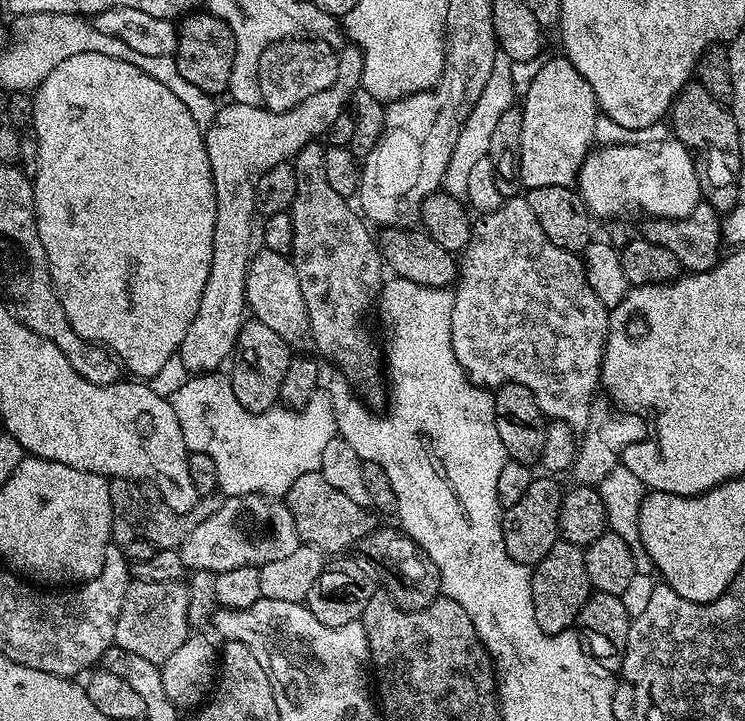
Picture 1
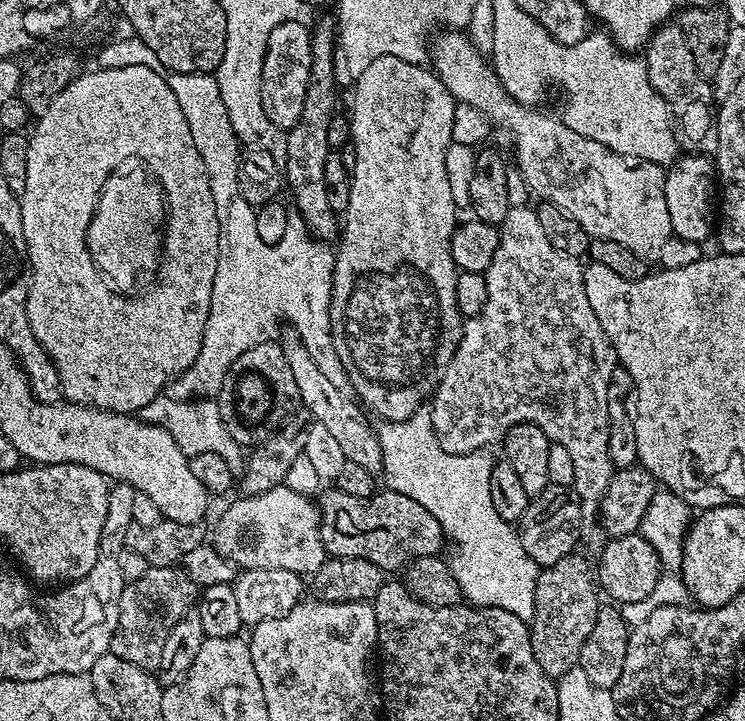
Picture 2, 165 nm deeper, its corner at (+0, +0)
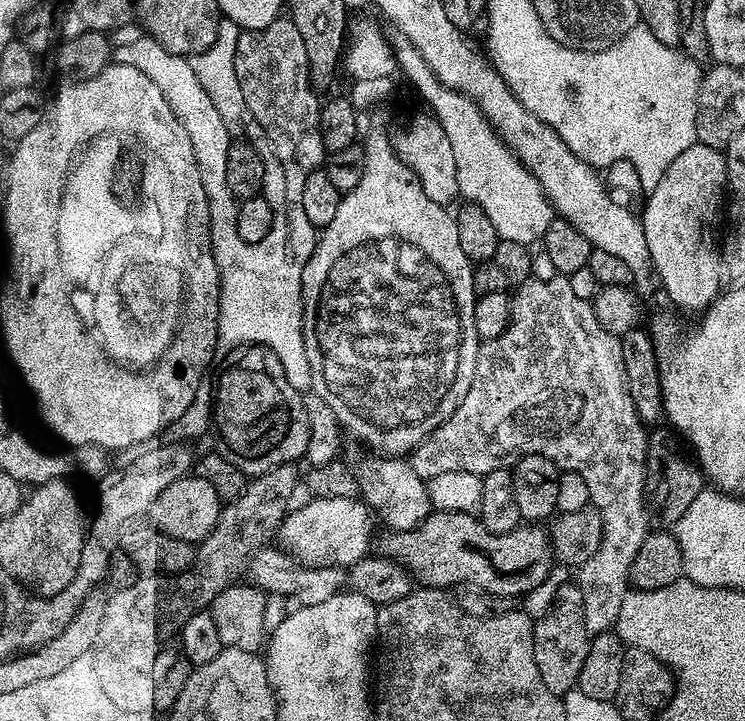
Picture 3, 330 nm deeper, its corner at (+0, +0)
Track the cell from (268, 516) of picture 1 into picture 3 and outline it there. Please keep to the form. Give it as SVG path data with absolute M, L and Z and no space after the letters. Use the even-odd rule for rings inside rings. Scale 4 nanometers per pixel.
M318 496L315 498L309 498L304 505L300 507L293 507L289 511L288 515L284 518L284 523L280 525L278 529L278 536L281 536L283 547L287 549L291 555L295 556L297 560L306 564L330 564L333 566L351 566L354 562L358 562L362 557L369 555L371 546L374 544L374 536L372 540L372 518L374 519L373 513L367 504L364 503L363 499L351 496L350 498L326 498L325 496Z

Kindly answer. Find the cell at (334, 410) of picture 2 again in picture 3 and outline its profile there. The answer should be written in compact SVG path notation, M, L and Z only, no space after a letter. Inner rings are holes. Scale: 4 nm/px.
M380 454L375 458L377 460L364 460L360 465L355 465L359 495L378 516L380 514L384 518L389 529L405 532L416 528L434 508L432 499L428 497L425 477L416 473L411 463L400 456Z

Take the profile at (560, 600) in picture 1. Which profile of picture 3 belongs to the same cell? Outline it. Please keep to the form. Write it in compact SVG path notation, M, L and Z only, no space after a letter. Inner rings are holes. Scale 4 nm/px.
M561 583L560 594L551 609L535 621L534 630L534 662L538 662L538 674L542 674L542 682L554 695L565 696L580 683L582 662L586 662L586 650L590 633L584 625L582 614L582 594L575 583Z

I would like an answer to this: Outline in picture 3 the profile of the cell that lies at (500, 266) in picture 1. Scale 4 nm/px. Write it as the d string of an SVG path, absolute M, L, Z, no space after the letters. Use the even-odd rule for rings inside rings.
M552 278L556 280L532 280L525 279L516 285L511 293L512 309L510 310L510 320L504 332L498 334L493 340L486 340L481 343L476 361L474 362L474 374L472 381L460 401L456 404L455 410L448 413L433 428L410 453L410 463L412 469L420 476L431 478L439 472L474 472L483 474L490 468L495 468L501 463L503 456L508 456L511 452L515 454L527 454L536 452L539 456L544 456L551 464L555 464L557 469L565 472L578 474L584 483L584 491L587 499L600 512L600 517L604 523L602 530L602 542L598 550L590 558L586 558L580 565L580 580L578 587L582 594L582 614L584 615L584 625L590 634L597 632L610 632L615 629L618 613L622 610L622 598L630 590L630 581L632 578L632 563L637 557L638 550L642 548L642 542L647 538L650 525L650 508L646 503L646 428L639 416L636 414L636 408L633 407L632 401L628 397L626 384L624 382L624 371L622 370L622 356L620 354L620 345L617 337L608 332L598 322L596 312L593 310L591 303L586 299L583 300L578 293L572 289L572 280L568 278Z

